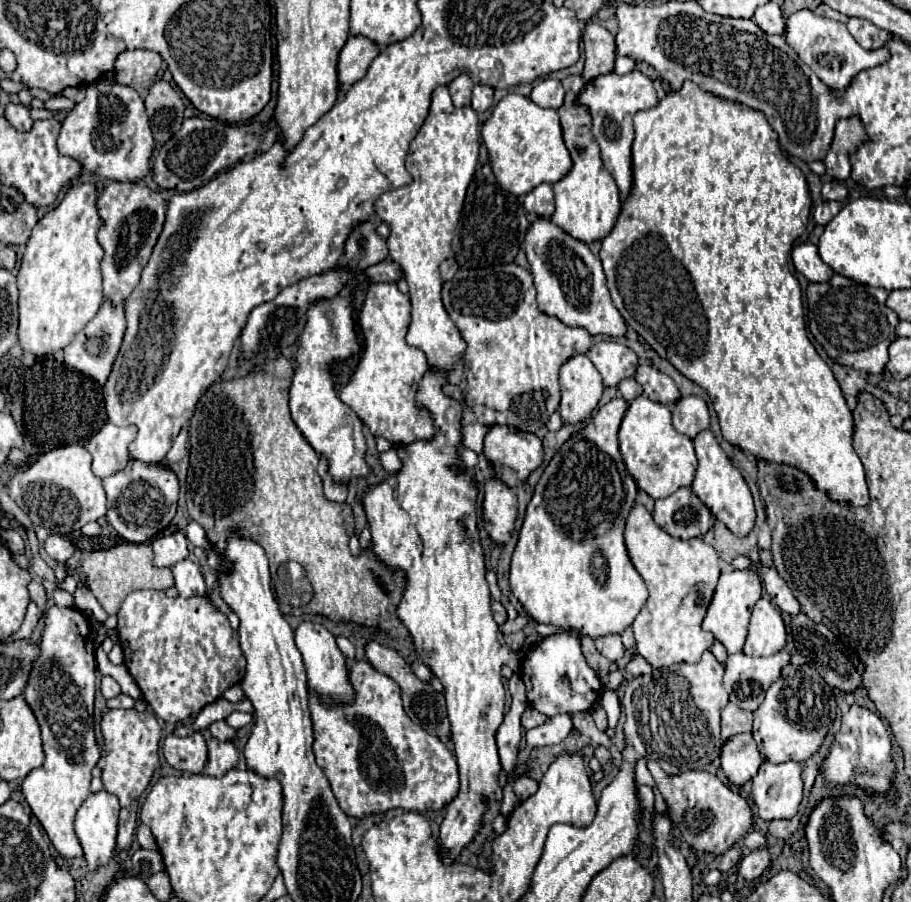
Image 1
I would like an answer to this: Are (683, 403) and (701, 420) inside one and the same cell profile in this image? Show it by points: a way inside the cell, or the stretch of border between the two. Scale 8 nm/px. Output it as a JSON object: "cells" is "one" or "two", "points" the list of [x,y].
{"cells":"one","points":[[695,405]]}

